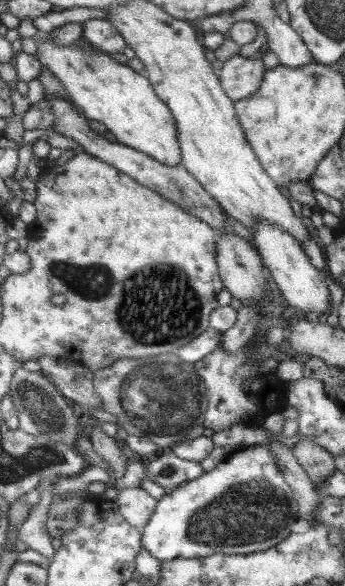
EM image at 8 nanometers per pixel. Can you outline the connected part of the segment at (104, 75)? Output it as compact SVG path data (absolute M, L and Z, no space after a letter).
M38 34L36 39L39 43L38 59L41 64L53 73L61 84L65 86L67 93L71 96L71 101L83 109L83 112L97 121L102 121L111 136L125 145L133 146L135 149L143 150L144 153L152 155L166 165L176 167L183 162L181 141L179 138L179 125L177 119L166 102L157 95L148 76L143 76L137 71L133 71L129 65L119 63L113 59L108 52L100 51L99 48L92 49L92 45L85 43L85 39L77 41L68 47L62 47L56 37L51 34Z

